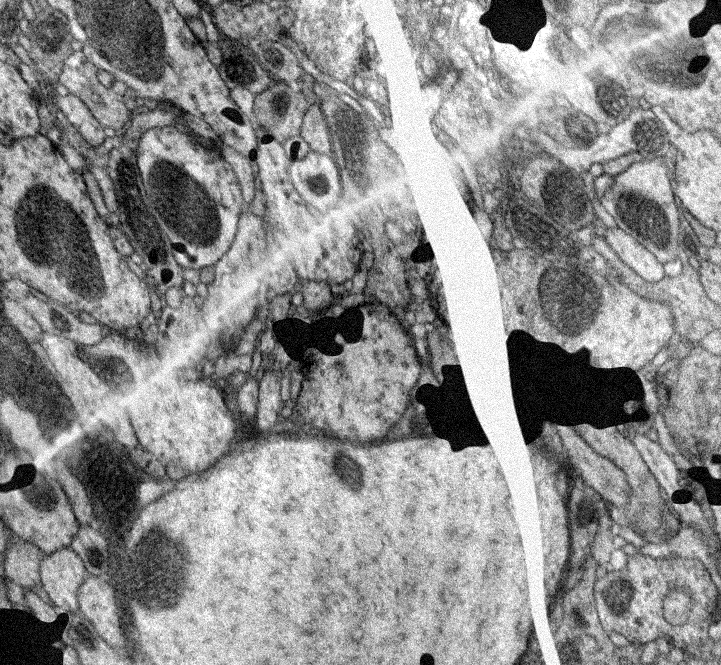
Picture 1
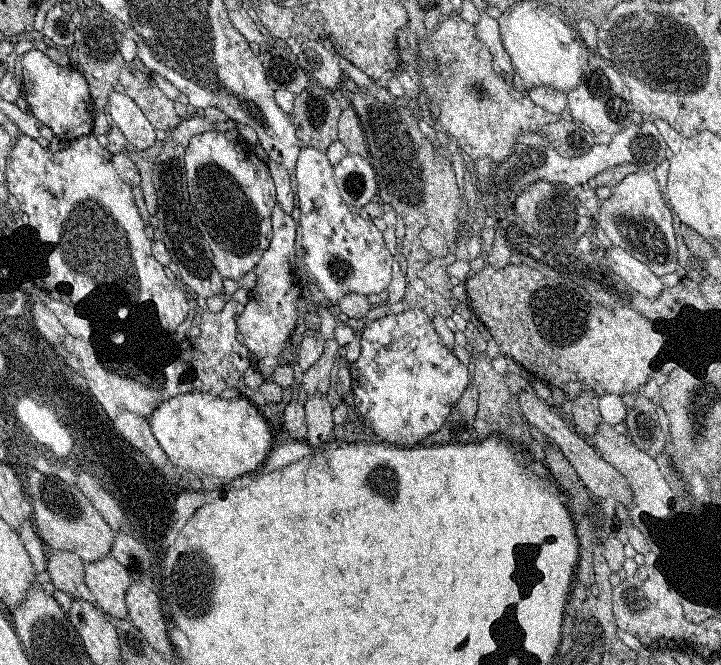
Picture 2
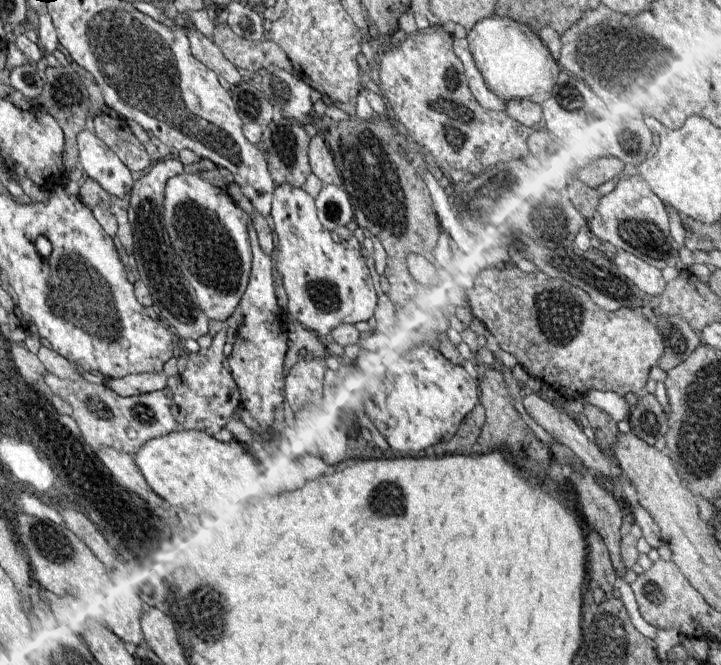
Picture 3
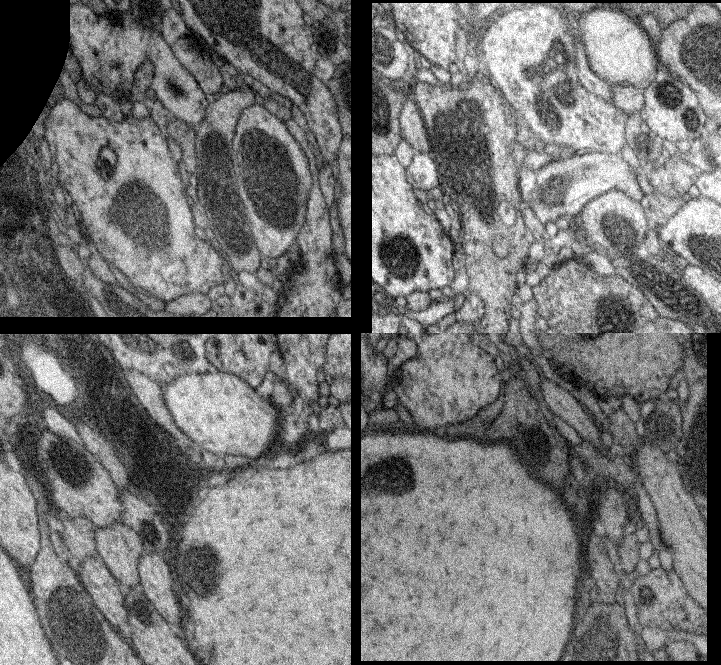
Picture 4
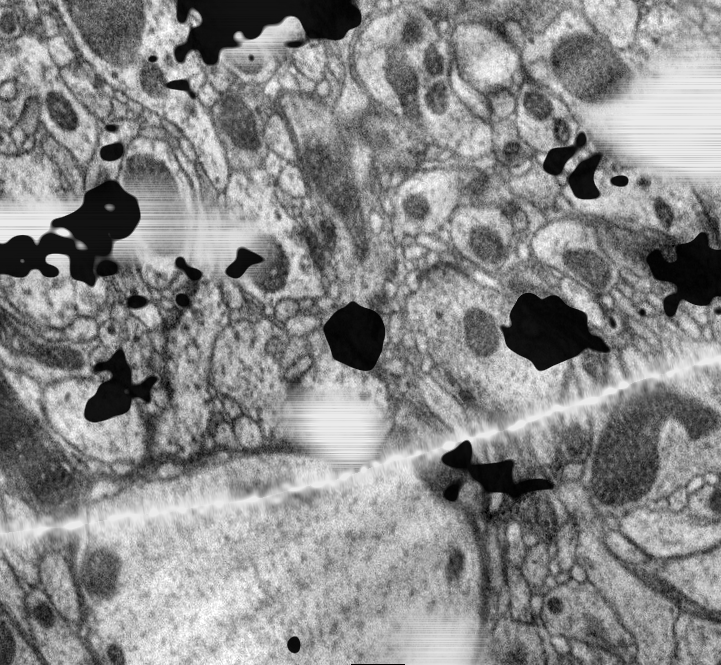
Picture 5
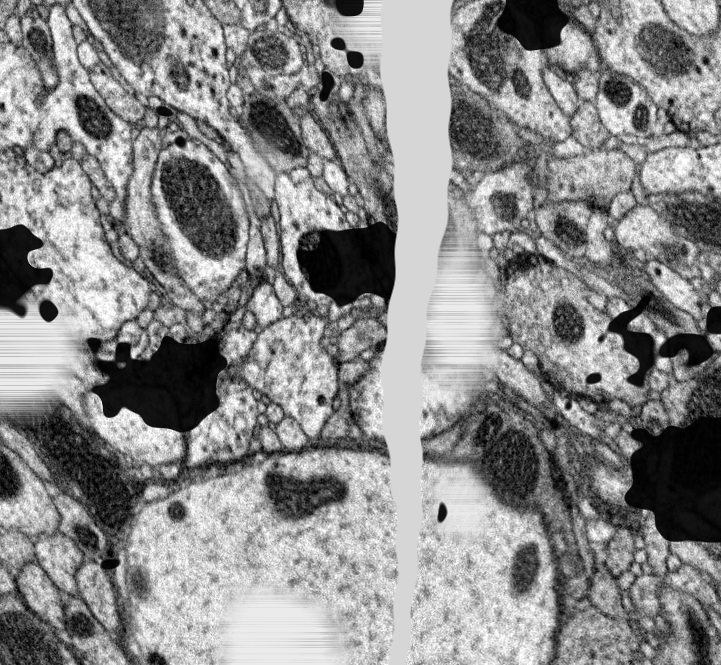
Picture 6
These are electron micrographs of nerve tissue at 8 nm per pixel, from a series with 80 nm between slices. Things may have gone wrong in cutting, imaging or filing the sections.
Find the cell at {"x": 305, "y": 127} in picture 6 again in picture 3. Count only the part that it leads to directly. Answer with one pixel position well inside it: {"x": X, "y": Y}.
{"x": 323, "y": 165}

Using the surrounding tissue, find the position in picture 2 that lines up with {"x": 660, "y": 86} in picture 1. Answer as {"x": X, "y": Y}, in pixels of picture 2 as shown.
{"x": 664, "y": 95}

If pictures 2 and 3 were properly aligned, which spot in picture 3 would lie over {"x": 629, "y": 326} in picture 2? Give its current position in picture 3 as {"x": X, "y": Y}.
{"x": 632, "y": 322}

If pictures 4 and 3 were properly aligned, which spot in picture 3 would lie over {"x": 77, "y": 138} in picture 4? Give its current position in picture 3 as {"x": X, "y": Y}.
{"x": 8, "y": 230}

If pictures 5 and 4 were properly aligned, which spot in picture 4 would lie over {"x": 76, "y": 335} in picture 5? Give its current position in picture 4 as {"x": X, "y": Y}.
{"x": 185, "y": 309}

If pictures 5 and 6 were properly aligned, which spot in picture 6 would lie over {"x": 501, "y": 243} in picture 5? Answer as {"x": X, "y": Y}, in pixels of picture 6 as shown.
{"x": 584, "y": 229}

